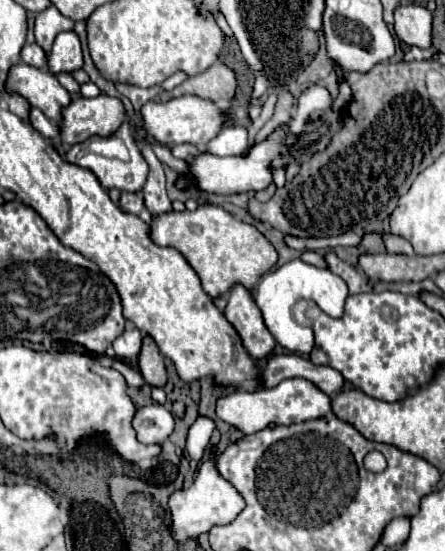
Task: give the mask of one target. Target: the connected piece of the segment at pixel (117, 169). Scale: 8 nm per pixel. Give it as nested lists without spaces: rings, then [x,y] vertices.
[[[123,122],[121,128],[117,128],[115,136],[119,136],[127,144],[129,162],[121,162],[117,158],[99,158],[99,156],[91,156],[91,154],[81,156],[81,152],[85,150],[85,146],[89,142],[75,144],[65,154],[65,160],[91,170],[105,190],[117,188],[121,192],[139,192],[141,186],[145,184],[149,168],[147,168],[147,162],[139,150],[139,146],[137,146],[135,126],[131,122]]]

